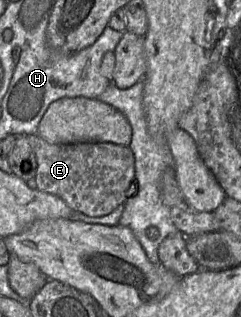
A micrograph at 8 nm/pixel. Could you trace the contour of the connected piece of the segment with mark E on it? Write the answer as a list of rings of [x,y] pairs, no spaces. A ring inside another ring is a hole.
[[[37,133],[28,135],[28,139],[37,159],[37,189],[61,198],[75,212],[90,217],[104,216],[131,196],[135,158],[128,146],[113,143],[51,144]]]

